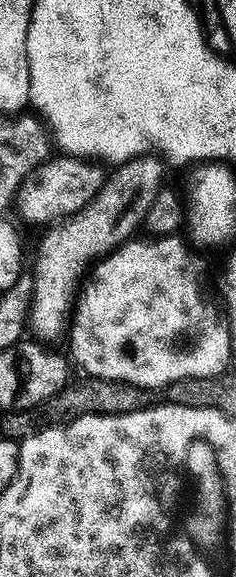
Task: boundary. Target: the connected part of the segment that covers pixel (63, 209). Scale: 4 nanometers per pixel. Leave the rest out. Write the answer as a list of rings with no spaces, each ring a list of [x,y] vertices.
[[[53,154],[22,181],[18,192],[21,215],[30,223],[52,225],[79,213],[104,187],[106,171],[99,162],[79,155]]]

